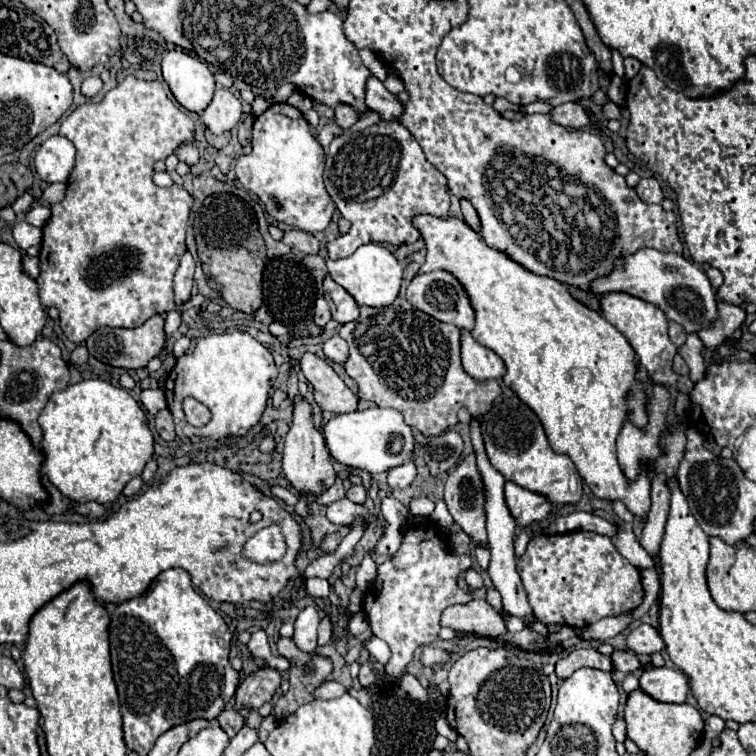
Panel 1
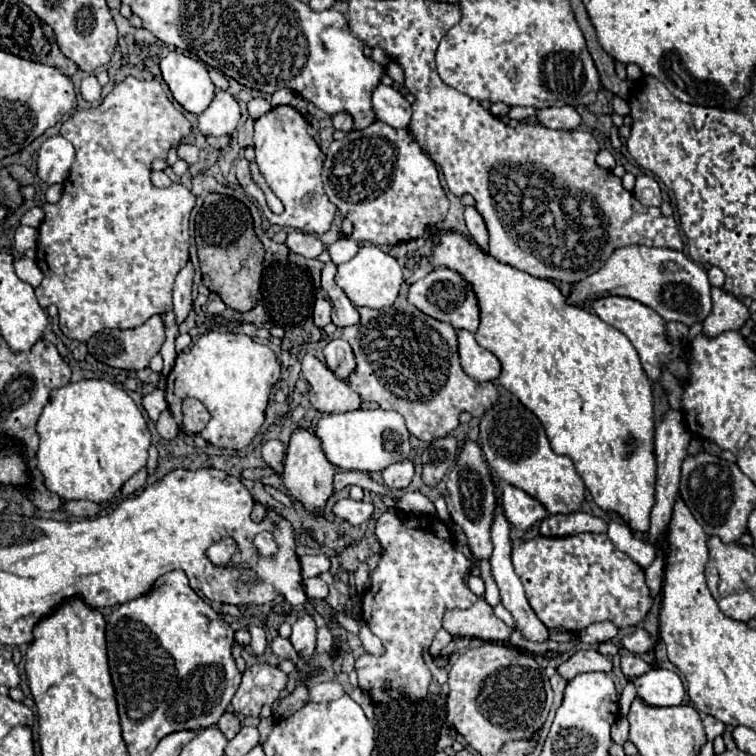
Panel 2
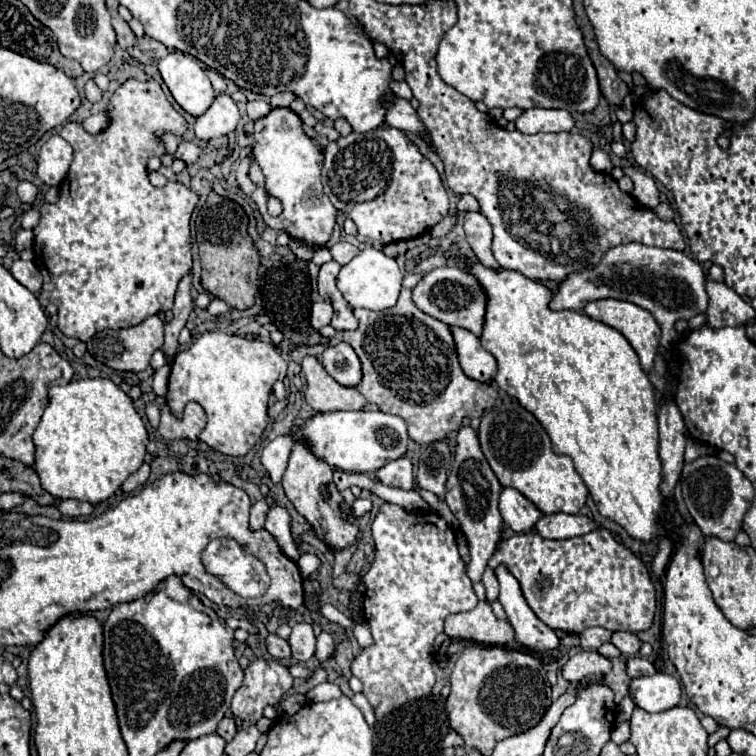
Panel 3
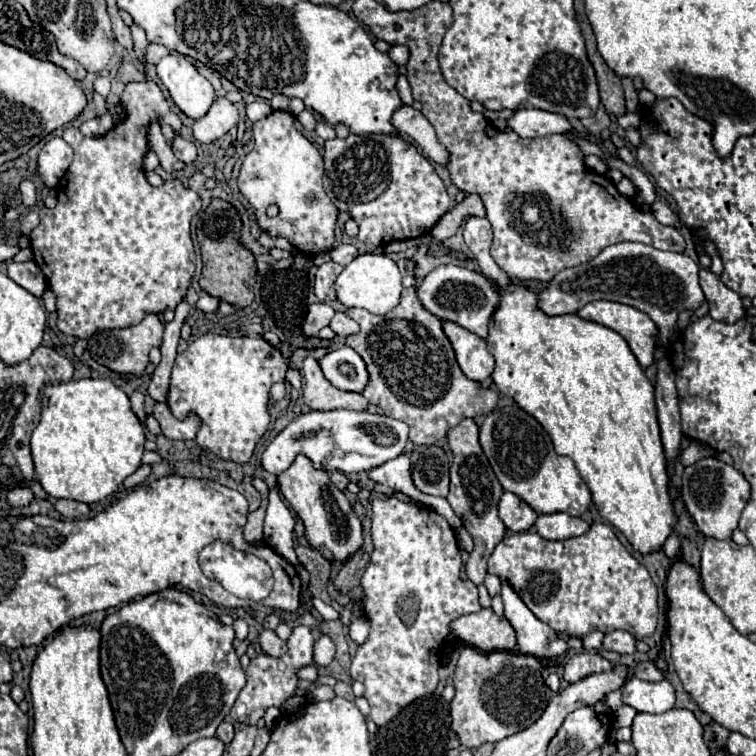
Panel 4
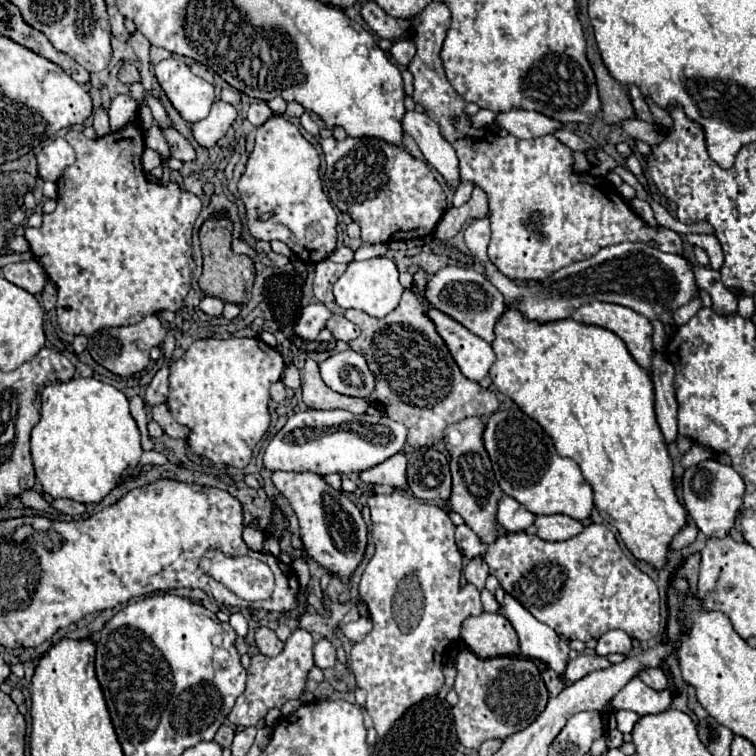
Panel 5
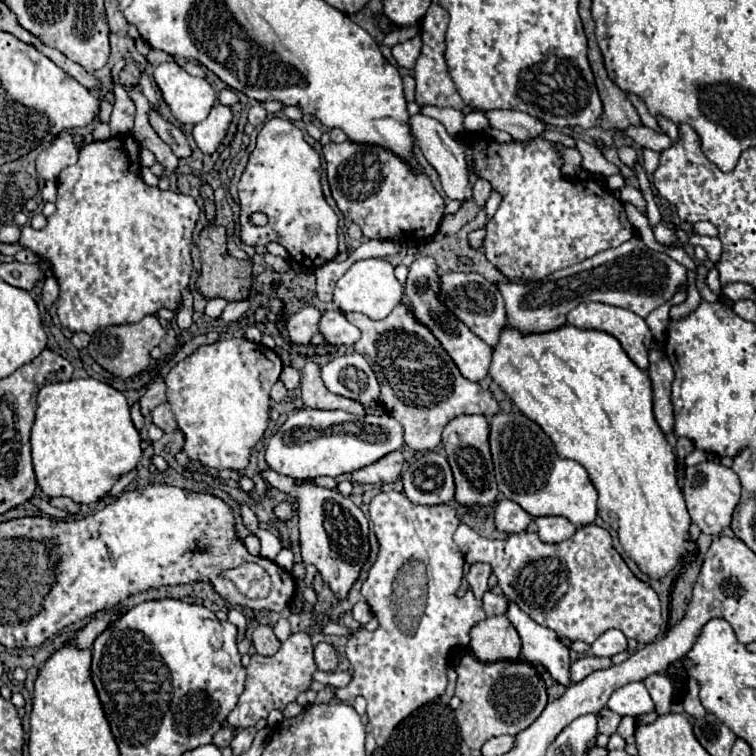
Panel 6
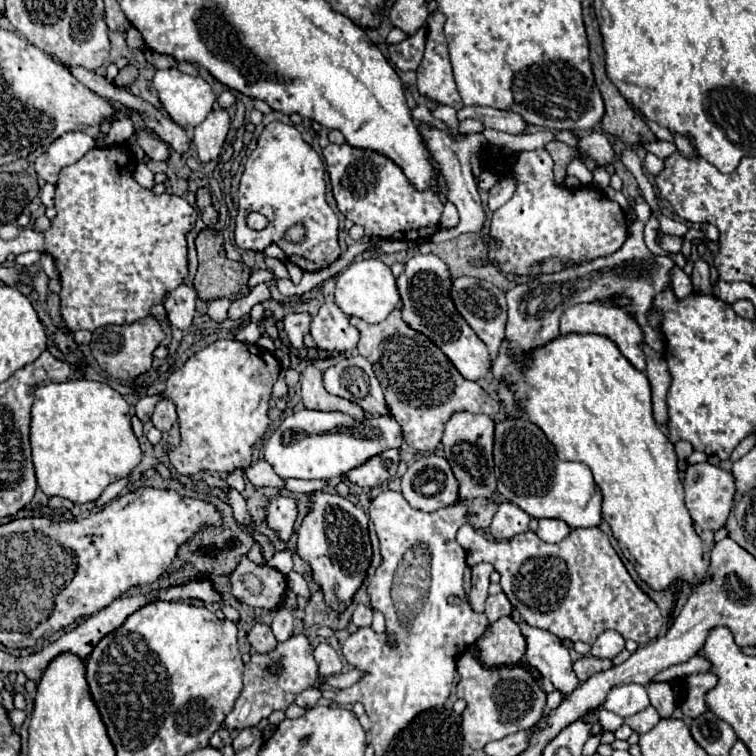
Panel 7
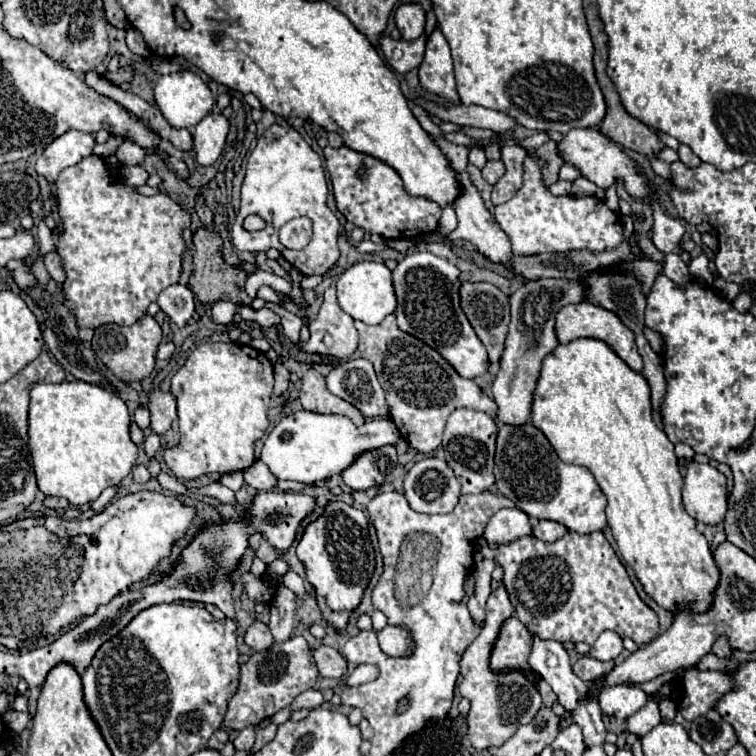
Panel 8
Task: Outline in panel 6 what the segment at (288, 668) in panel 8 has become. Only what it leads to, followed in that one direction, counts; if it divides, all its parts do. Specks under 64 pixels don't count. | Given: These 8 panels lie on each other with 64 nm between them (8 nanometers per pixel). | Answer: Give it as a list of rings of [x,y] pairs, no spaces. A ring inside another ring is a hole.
[[[296,632],[290,634],[288,640],[282,644],[282,648],[274,656],[260,656],[254,654],[250,658],[250,664],[246,668],[246,688],[238,698],[236,708],[228,714],[228,722],[234,728],[250,728],[256,726],[260,718],[266,718],[270,710],[278,708],[284,710],[286,704],[294,702],[296,696],[310,688],[312,674],[316,672],[314,656],[312,656],[312,642],[308,632]]]

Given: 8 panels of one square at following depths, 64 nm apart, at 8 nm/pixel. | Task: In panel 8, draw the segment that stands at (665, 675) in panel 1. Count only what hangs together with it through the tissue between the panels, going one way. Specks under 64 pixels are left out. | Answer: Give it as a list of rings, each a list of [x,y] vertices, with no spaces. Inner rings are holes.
[[[612,686],[600,692],[598,702],[604,714],[614,716],[618,720],[630,718],[634,712],[638,712],[642,706],[646,706],[650,698],[646,696],[644,690],[638,686]]]

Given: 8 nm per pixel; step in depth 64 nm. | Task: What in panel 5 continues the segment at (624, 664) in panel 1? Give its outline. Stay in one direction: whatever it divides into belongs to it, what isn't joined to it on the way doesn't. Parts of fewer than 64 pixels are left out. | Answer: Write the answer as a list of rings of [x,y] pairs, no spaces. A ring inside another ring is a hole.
[[[642,668],[638,672],[638,676],[640,676],[640,680],[644,684],[648,684],[654,690],[664,690],[664,688],[670,686],[668,680],[666,680],[666,676],[664,676],[664,672],[660,668]]]

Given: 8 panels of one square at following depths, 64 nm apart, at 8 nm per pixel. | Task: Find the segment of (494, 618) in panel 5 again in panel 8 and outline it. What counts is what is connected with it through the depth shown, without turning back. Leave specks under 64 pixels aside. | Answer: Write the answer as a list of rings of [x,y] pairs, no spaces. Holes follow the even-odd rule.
[[[516,616],[502,622],[498,638],[492,644],[490,668],[494,672],[528,670],[528,656],[532,650],[532,634],[520,624]]]

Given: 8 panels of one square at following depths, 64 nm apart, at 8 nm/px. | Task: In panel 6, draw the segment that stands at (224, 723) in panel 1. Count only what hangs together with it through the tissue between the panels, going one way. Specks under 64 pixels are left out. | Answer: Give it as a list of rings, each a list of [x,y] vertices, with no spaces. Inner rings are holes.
[[[222,726],[222,728],[214,734],[214,740],[212,740],[212,742],[214,742],[218,748],[226,748],[226,746],[230,746],[232,736],[234,736],[234,730],[232,730],[230,726]]]

